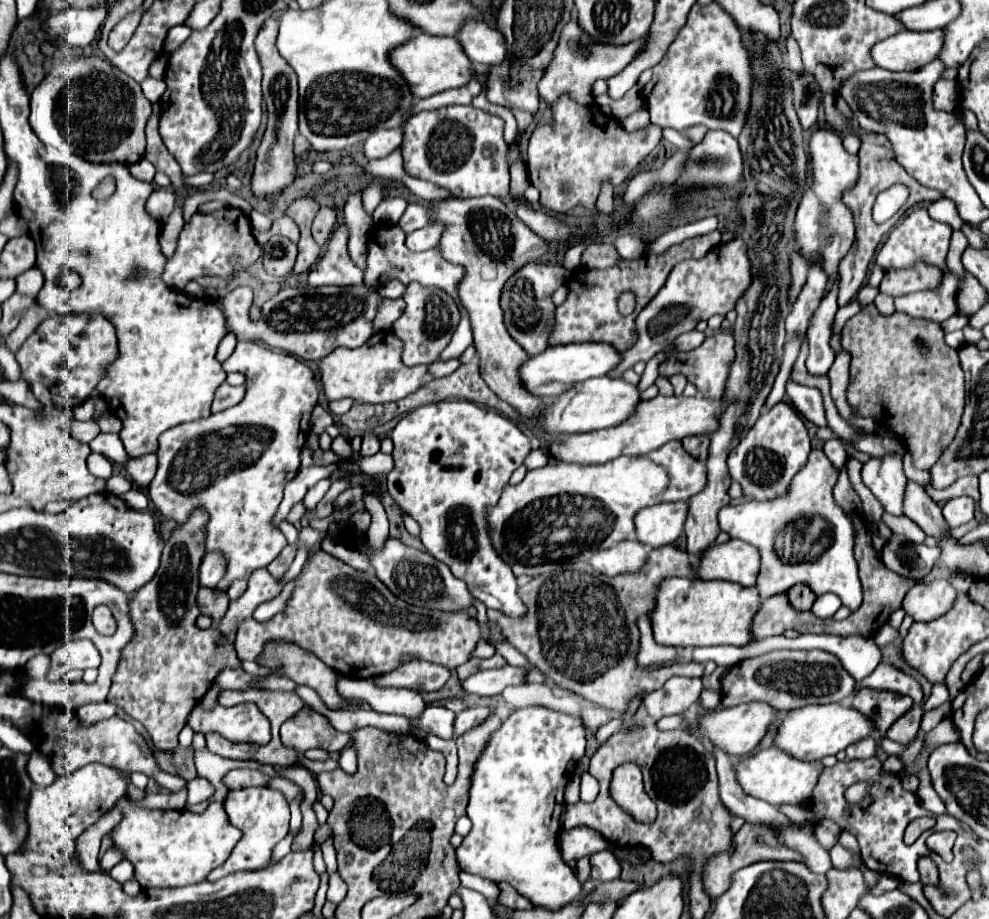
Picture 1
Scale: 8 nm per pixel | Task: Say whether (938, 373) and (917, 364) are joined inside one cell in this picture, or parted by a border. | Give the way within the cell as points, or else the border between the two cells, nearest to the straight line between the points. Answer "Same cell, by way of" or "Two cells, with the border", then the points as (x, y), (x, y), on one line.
Same cell, by way of (927, 367)

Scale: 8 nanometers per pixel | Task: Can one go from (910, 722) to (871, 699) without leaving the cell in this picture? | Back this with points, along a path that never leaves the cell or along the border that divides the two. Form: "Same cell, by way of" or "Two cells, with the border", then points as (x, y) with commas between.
Two cells, with the border (885, 737), (892, 724), (912, 709), (913, 703)

